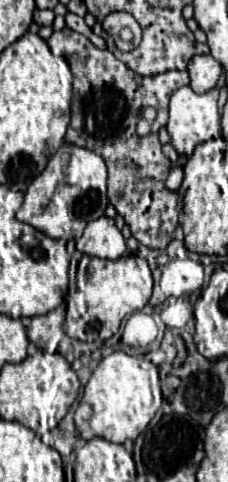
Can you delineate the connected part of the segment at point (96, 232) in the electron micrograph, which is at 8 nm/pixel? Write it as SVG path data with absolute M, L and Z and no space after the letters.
M100 216L98 220L92 220L82 238L76 240L76 250L96 258L116 260L126 254L126 240L112 218Z

